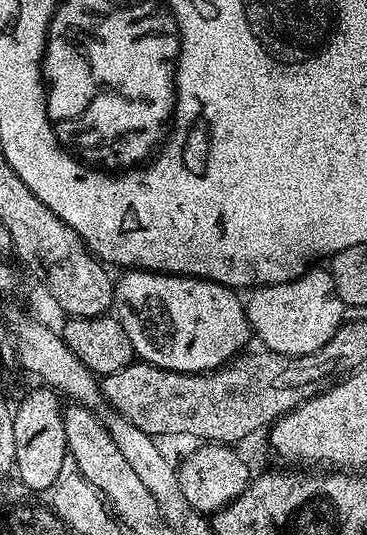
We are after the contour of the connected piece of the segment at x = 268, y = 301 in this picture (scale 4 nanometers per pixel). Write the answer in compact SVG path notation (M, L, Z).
M307 269L303 275L296 277L287 283L268 283L258 285L249 292L250 296L245 296L244 306L246 314L250 317L253 330L256 332L256 339L259 339L261 346L268 351L275 351L281 355L307 355L316 353L331 339L338 328L344 322L342 314L348 311L345 303L340 301L340 297L334 288L334 282L330 276L329 270L314 271Z

